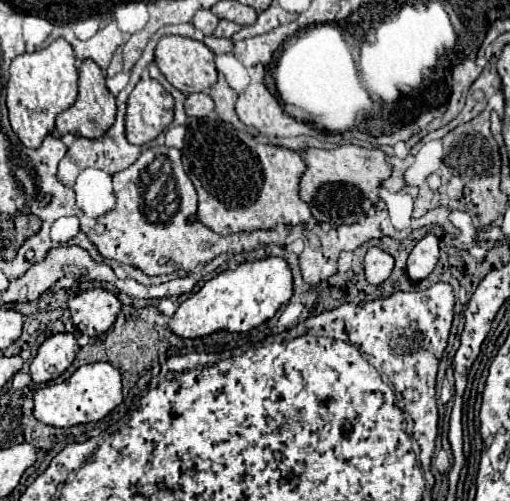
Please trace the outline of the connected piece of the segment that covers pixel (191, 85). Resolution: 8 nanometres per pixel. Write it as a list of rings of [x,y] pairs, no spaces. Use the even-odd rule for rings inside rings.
[[[163,36],[157,42],[155,48],[155,64],[167,78],[171,86],[181,90],[183,94],[193,94],[193,92],[207,92],[215,80],[217,80],[217,70],[213,64],[213,52],[197,40],[183,38],[183,36]]]

